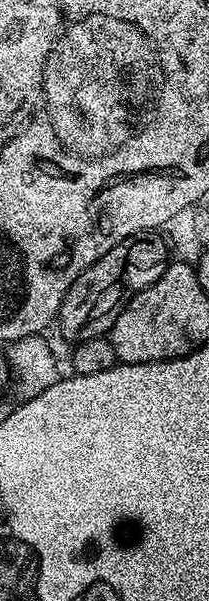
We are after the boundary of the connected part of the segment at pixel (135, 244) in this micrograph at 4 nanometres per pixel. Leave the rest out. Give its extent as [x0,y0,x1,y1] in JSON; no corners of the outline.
[59,231,171,342]

